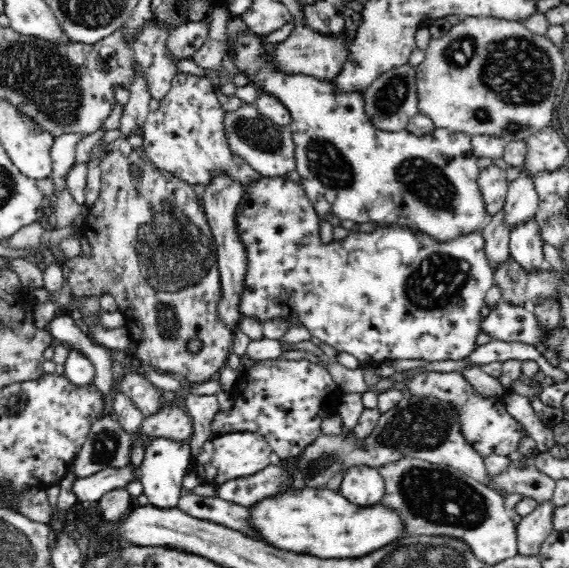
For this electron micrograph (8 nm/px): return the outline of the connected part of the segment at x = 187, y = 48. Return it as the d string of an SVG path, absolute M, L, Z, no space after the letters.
M183 20L182 25L175 27L167 37L168 55L173 58L191 59L207 40L209 34L207 21Z

